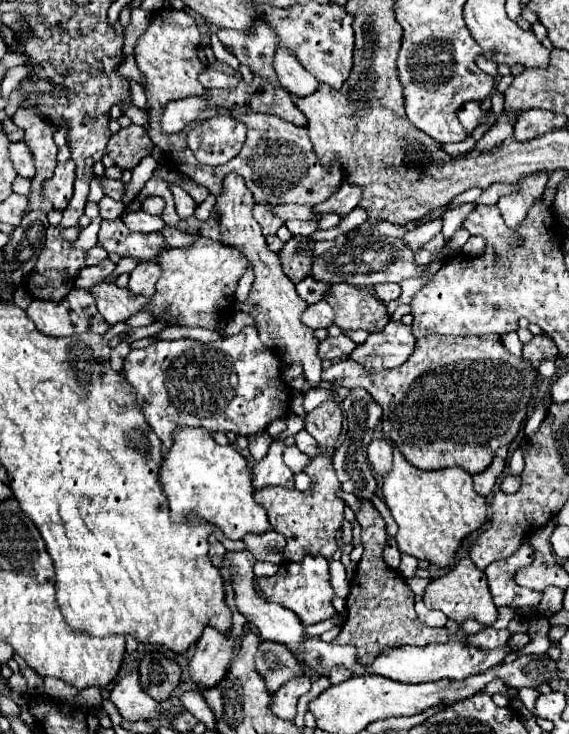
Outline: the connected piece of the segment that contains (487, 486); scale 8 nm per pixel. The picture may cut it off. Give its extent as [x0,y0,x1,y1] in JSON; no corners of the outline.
[473,456,505,496]

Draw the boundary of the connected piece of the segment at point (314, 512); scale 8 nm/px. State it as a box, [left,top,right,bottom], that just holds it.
[255,456,345,562]

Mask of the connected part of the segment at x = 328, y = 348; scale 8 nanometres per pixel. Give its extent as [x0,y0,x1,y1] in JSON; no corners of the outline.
[319,336,355,360]

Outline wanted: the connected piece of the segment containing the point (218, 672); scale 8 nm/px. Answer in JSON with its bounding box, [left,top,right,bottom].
[189,580,247,686]

